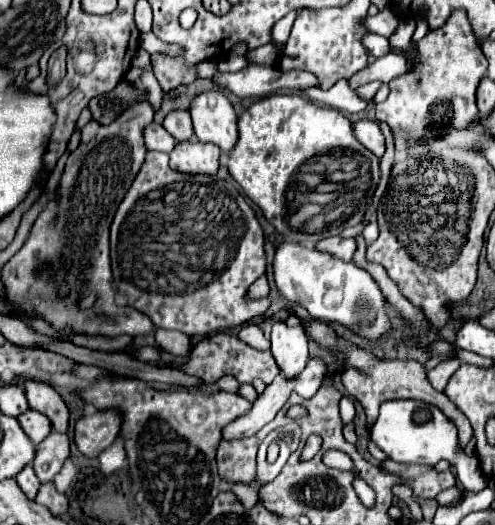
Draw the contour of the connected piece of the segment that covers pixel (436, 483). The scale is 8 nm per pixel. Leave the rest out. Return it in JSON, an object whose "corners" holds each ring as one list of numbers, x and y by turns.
{"corners":[[386,460,382,468,392,470,394,474,404,474,404,478,408,478,406,484,414,490,414,496,418,496,418,498,434,498,440,490,452,488,456,484,456,478,450,470,440,474,432,466,396,464,392,460]]}

